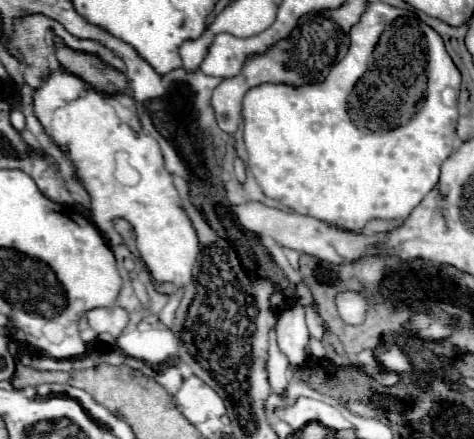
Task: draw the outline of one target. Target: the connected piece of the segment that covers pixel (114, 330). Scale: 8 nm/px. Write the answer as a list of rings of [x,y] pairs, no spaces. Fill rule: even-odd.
[[[119,306],[95,308],[95,310],[87,312],[87,320],[89,320],[91,328],[95,328],[99,334],[107,332],[117,338],[125,330],[125,326],[129,324],[129,312]]]

